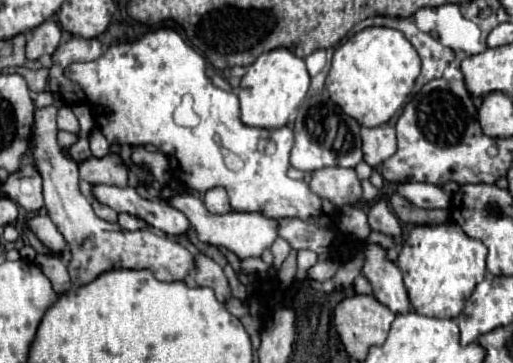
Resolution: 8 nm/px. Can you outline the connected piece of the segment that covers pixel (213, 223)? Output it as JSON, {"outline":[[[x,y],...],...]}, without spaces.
{"outline":[[[169,187],[163,189],[161,199],[167,203],[173,203],[173,207],[177,207],[179,211],[183,211],[187,215],[191,227],[197,231],[201,241],[205,241],[209,245],[225,247],[227,251],[235,253],[239,259],[261,257],[261,253],[265,249],[269,249],[273,245],[273,241],[279,237],[277,231],[283,225],[283,219],[271,219],[271,217],[267,217],[263,213],[255,213],[255,211],[229,211],[225,215],[211,215],[195,193],[175,193]]]}

